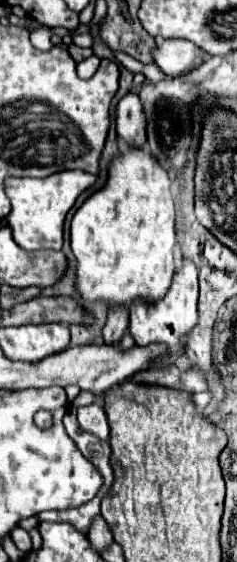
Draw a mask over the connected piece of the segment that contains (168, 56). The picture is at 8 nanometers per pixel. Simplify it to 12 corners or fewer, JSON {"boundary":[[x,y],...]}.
{"boundary":[[165,40],[153,50],[167,76],[203,64],[203,52],[187,40]]}

